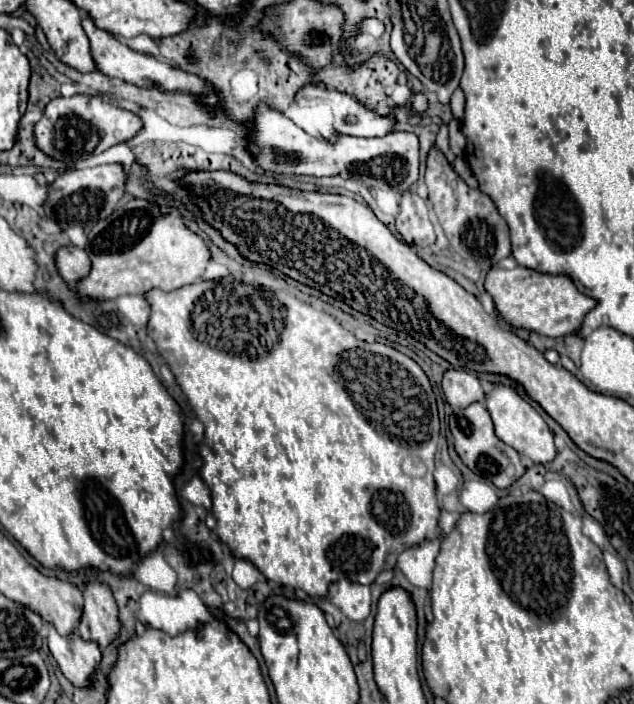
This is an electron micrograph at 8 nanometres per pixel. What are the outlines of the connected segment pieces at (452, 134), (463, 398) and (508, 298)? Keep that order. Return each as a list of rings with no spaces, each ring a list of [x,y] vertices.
[[[452,119],[448,124],[449,129],[449,141],[451,141],[451,151],[455,155],[463,155],[463,149],[465,149],[465,137],[461,133],[460,121]]]
[[[449,369],[443,375],[443,393],[445,399],[449,401],[449,405],[453,409],[465,409],[467,405],[479,401],[485,401],[485,391],[479,383],[479,379],[469,373],[469,371],[461,371],[461,369]]]
[[[519,265],[515,269],[491,269],[485,277],[485,291],[493,297],[495,309],[507,325],[545,337],[561,337],[577,331],[583,317],[595,307],[595,299],[579,293],[569,277],[551,277]]]

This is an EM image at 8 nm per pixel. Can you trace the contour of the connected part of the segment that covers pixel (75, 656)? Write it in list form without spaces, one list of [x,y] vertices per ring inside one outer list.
[[[49,627],[49,651],[59,663],[61,673],[75,687],[91,687],[95,669],[101,663],[101,651],[95,643],[87,643],[79,635],[61,637],[53,627]]]

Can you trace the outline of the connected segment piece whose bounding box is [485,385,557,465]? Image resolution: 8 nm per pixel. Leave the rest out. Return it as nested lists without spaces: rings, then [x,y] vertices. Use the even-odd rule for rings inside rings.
[[[495,385],[491,389],[491,393],[487,393],[485,407],[491,413],[493,423],[495,423],[495,433],[503,443],[511,445],[515,451],[519,451],[521,455],[529,457],[533,463],[539,463],[539,465],[551,463],[557,457],[555,437],[553,437],[549,425],[543,421],[543,417],[525,399],[519,397],[519,393],[515,389]]]

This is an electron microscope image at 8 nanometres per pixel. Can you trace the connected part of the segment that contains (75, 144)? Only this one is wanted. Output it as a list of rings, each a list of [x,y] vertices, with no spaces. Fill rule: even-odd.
[[[73,95],[57,97],[45,107],[43,119],[35,125],[37,147],[63,163],[69,159],[85,159],[91,153],[103,153],[115,143],[133,139],[143,129],[143,121],[135,111],[125,111],[111,101],[103,101],[101,95]]]

